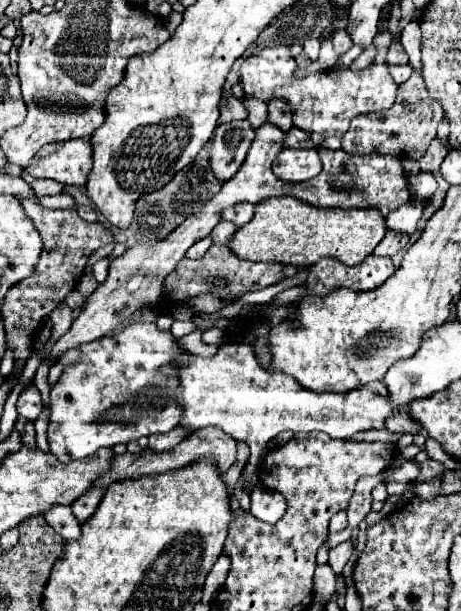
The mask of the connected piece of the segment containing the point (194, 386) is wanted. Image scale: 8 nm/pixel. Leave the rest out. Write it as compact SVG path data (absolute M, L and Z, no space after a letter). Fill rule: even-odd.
M220 345L218 353L210 359L192 355L186 367L164 369L168 375L178 375L180 379L180 399L184 405L182 425L190 431L214 425L232 435L236 441L248 443L250 455L241 478L235 486L234 495L240 499L240 508L250 511L251 490L248 485L259 481L257 476L263 458L268 451L268 441L272 441L282 431L322 431L330 437L350 439L358 431L384 429L384 419L394 413L388 393L381 381L372 381L350 389L346 393L314 393L304 389L290 375L268 373L258 365L254 349L250 345Z

